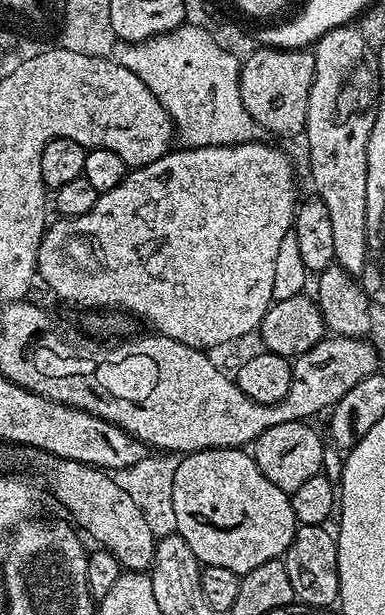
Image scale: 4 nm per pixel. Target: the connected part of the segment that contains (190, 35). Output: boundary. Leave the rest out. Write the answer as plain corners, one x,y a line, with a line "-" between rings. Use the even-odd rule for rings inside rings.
182,25
176,31
163,33
159,37
151,37
147,41
138,43
118,42
113,48
112,58
119,65
131,69
155,93
155,97
167,109
167,113
173,119
174,128
179,132
186,148
188,147
230,147
236,143
252,143
258,138
259,128
243,109
243,101
239,93
239,81
241,69
239,59
229,52
225,52
215,43
215,37
208,26

